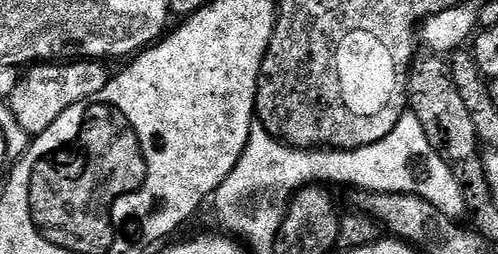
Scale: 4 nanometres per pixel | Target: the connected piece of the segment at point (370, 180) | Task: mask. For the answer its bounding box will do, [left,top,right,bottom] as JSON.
[212,111,467,225]

